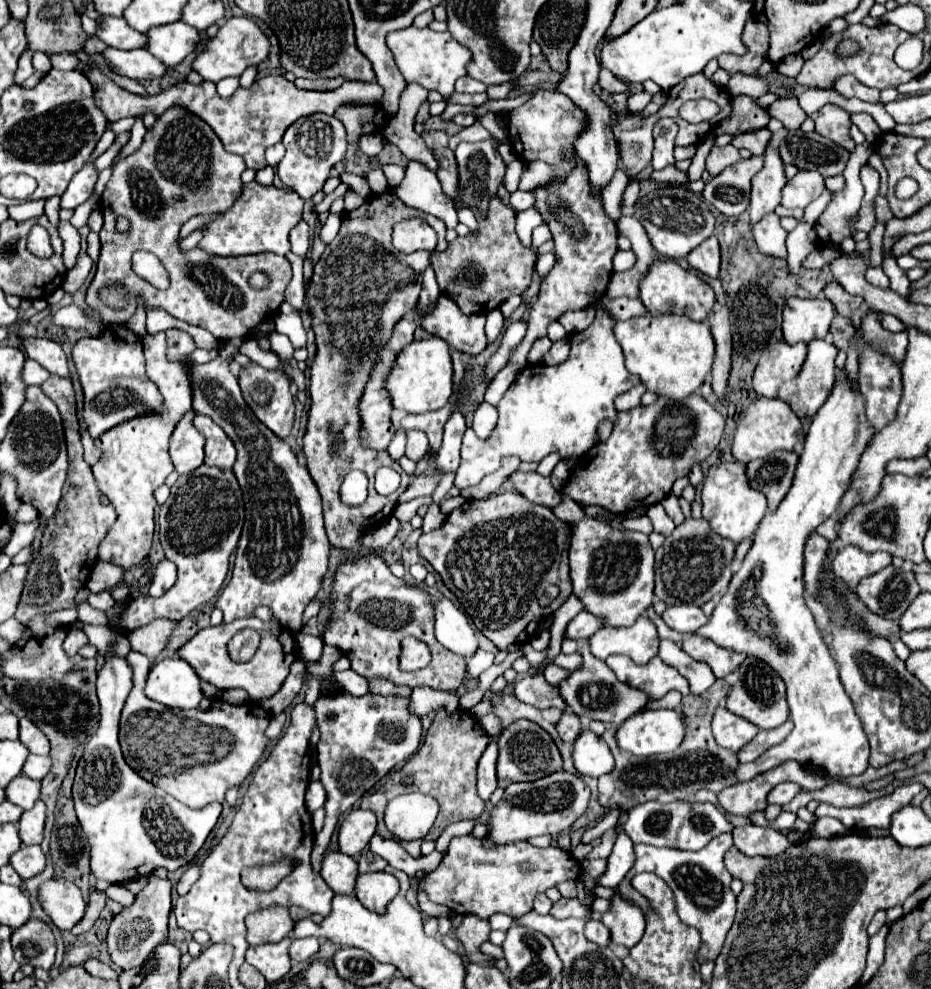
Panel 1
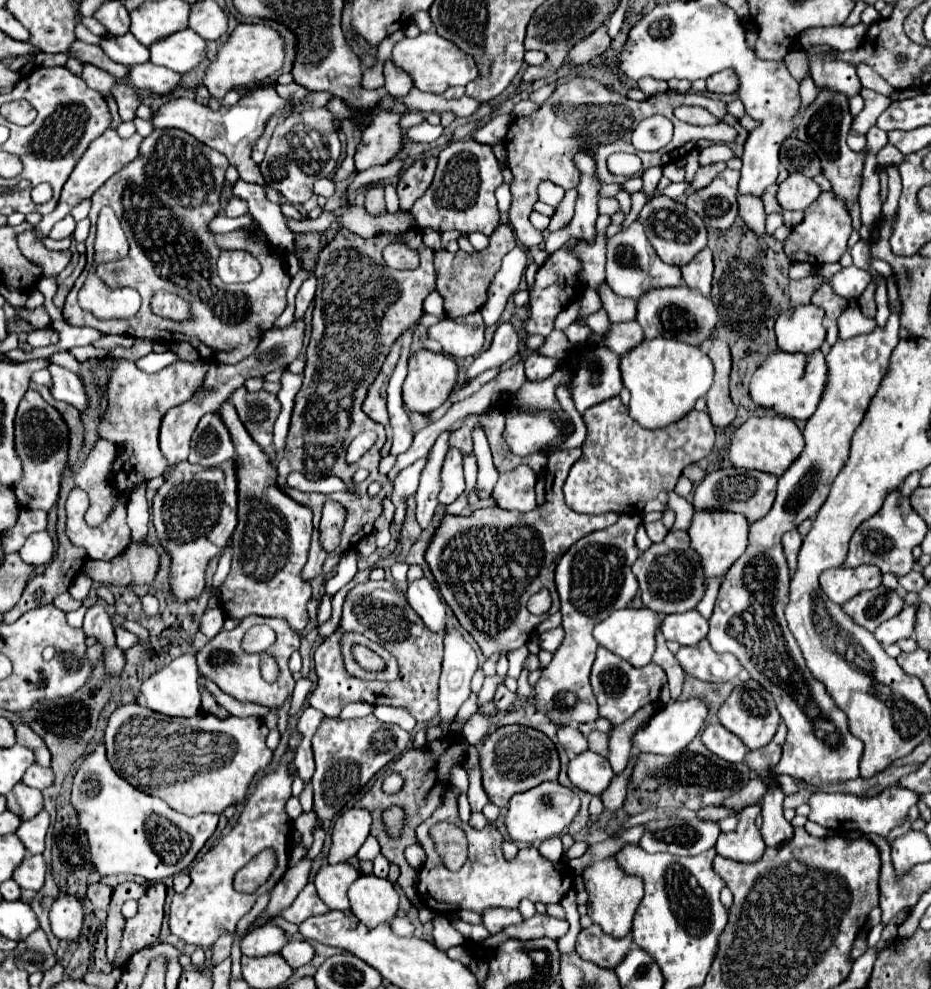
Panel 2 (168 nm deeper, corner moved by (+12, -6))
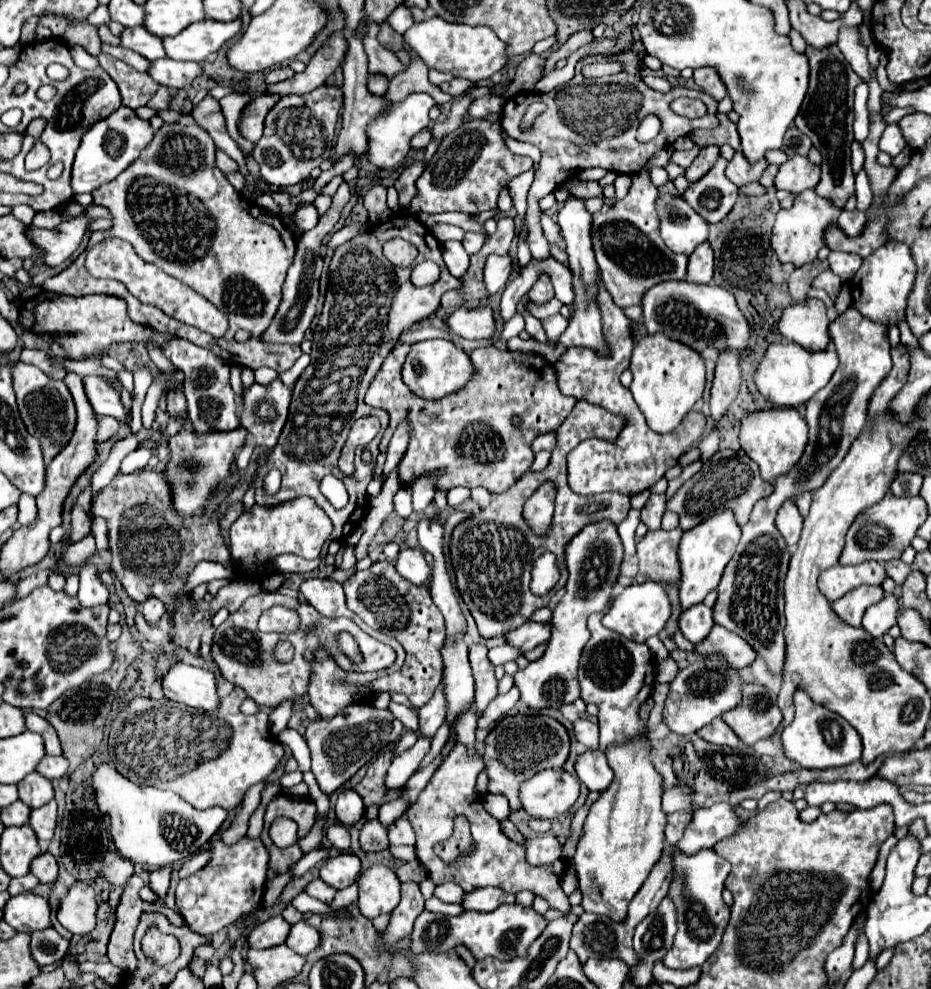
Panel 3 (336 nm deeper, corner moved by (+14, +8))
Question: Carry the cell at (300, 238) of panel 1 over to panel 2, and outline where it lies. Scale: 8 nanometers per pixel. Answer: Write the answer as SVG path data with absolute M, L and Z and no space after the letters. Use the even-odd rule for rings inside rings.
M237 179L233 183L233 195L241 197L249 203L251 215L255 217L257 225L261 227L261 231L267 235L267 239L271 241L271 245L275 249L279 249L281 253L293 253L295 233L289 231L289 227L285 225L285 219L283 219L279 205L267 201L265 191L259 185Z

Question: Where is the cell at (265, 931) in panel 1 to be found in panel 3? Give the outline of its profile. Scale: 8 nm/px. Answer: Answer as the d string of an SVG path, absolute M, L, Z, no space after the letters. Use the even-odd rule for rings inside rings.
M281 915L271 917L265 923L259 923L255 929L251 929L251 933L247 935L247 943L253 949L269 949L269 947L281 945L287 939L289 927L291 925Z

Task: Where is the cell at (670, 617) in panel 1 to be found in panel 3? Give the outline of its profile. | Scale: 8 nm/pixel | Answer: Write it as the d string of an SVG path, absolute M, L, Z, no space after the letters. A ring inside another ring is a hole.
M703 603L693 605L685 611L681 611L679 615L679 629L685 635L685 639L689 639L691 643L699 643L703 641L711 627L713 627L713 611L709 607L705 607Z

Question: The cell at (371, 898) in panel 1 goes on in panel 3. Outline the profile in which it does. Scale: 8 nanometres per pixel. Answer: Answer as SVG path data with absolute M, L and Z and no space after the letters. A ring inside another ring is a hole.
M375 863L369 869L361 871L359 879L359 911L367 919L375 919L381 913L391 913L399 903L399 879L397 875L381 865Z

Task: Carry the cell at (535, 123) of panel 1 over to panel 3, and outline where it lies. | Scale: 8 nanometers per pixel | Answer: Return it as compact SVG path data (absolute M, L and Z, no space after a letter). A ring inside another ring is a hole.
M641 43L631 45L631 53L619 53L619 55L611 55L605 59L589 55L577 63L575 77L567 85L561 85L549 93L533 91L533 93L519 93L519 95L507 99L507 103L503 107L503 115L501 115L501 125L503 125L505 133L517 141L531 143L531 145L539 147L539 151L541 151L541 163L535 171L535 181L529 189L529 207L525 213L525 227L527 227L525 241L529 245L533 259L543 261L545 257L551 257L549 243L541 229L541 209L539 209L537 201L541 197L545 197L547 193L555 191L557 187L561 187L561 183L565 179L569 179L573 173L591 169L591 167L605 167L605 169L617 171L617 173L637 173L655 151L673 145L673 141L677 141L679 137L685 137L695 129L715 129L717 127L717 123L719 123L715 117L717 101L713 101L713 97L709 97L709 93L697 91L697 89L687 89L687 87L673 87L669 93L659 93L659 91L649 89L641 81L639 71L637 71L637 61L641 61L643 57L645 57L645 49ZM597 61L621 63L623 71L617 75L601 77L601 79L585 79L581 75L583 65L597 63ZM677 97L703 99L703 103L709 109L707 115L701 119L689 119L689 117L681 117L681 115L673 113L669 103ZM537 101L545 103L547 109L535 117L535 121L529 129L521 129L521 119L523 119L527 107ZM647 113L657 113L663 127L661 127L661 133L653 141L639 143L635 139L635 131L637 131L635 115L637 115L637 125L639 125Z

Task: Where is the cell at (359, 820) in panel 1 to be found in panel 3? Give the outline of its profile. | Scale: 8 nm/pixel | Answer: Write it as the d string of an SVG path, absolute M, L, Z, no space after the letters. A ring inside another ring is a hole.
M343 789L339 793L339 797L337 797L335 813L337 813L339 823L343 823L343 825L355 825L363 817L363 813L365 813L363 799L353 789Z

